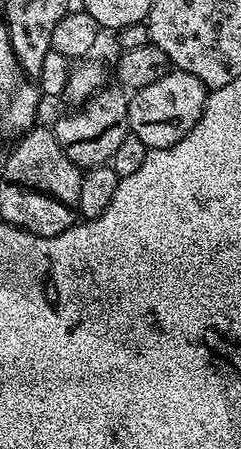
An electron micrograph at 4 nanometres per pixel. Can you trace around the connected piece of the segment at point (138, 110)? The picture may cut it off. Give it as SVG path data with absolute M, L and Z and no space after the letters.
M169 71L156 83L151 83L137 90L130 97L127 119L129 132L146 145L147 150L172 147L196 127L200 115L206 106L208 90L196 75L188 75L181 71Z

